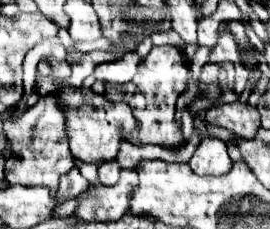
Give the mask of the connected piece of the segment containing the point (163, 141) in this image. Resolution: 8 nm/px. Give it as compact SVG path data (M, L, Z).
M154 46L150 50L150 54L146 56L139 64L139 73L132 81L126 83L124 87L128 88L129 98L128 104L132 110L132 114L138 120L138 136L132 136L130 142L134 144L160 144L164 148L180 148L186 144L184 134L176 122L176 100L180 94L184 94L188 90L188 78L186 82L180 82L180 66L188 66L188 60L184 56L182 50L174 48L174 46Z

